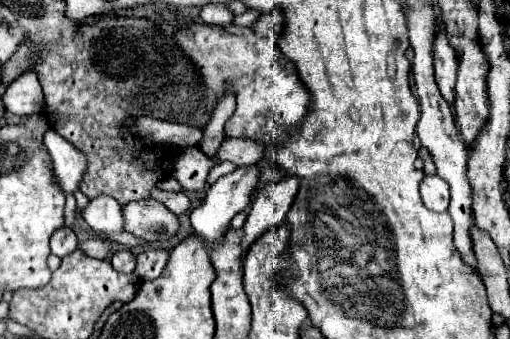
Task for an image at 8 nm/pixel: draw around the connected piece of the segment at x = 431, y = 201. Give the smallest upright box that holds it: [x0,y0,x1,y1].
[420,174,450,212]

